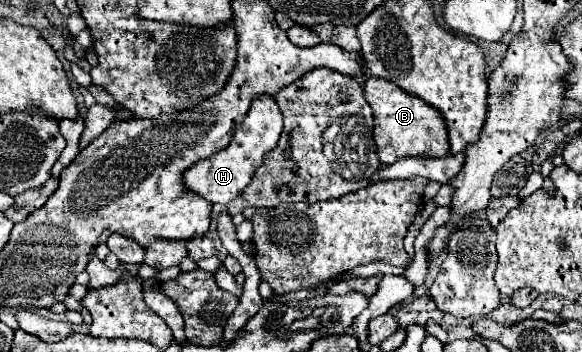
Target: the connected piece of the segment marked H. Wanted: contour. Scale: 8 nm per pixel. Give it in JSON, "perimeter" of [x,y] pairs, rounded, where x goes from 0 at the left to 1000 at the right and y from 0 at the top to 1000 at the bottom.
{"perimeter":[[[460,270],[443,276],[433,293],[412,366],[402,378],[395,412],[385,429],[368,435],[361,452],[333,463],[316,491],[320,531],[326,531],[333,548],[344,548],[361,577],[385,577],[385,582],[395,577],[399,565],[416,554],[423,526],[433,514],[440,480],[450,469],[454,440],[478,412],[481,384],[485,384],[485,321],[478,315],[471,276],[460,276]]]}

